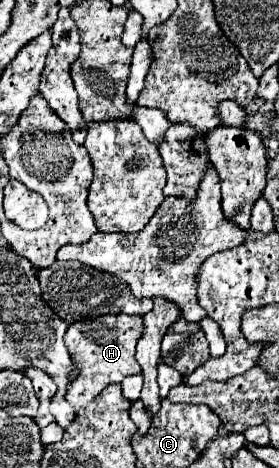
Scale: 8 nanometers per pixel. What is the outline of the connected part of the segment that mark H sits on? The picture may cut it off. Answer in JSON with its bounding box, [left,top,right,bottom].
[65,314,143,410]

